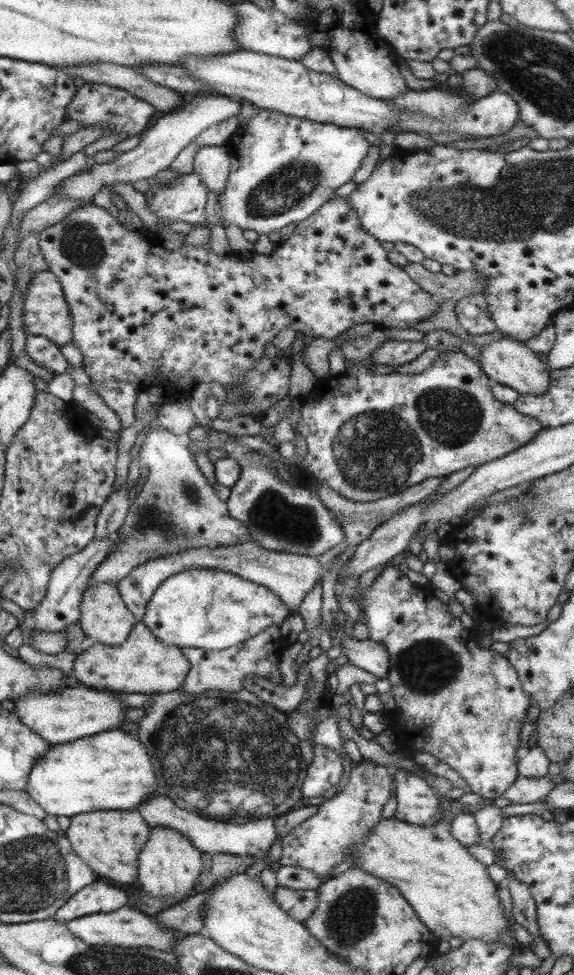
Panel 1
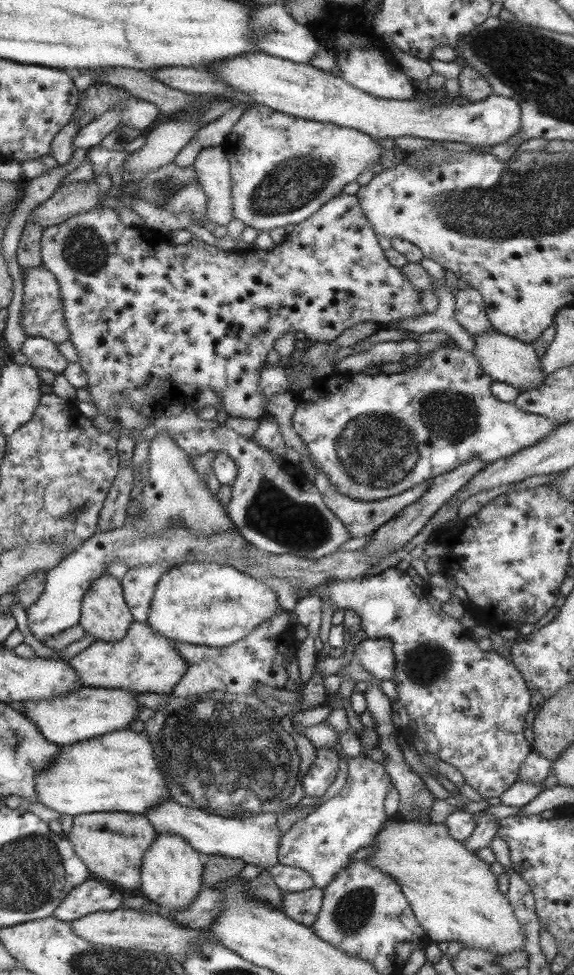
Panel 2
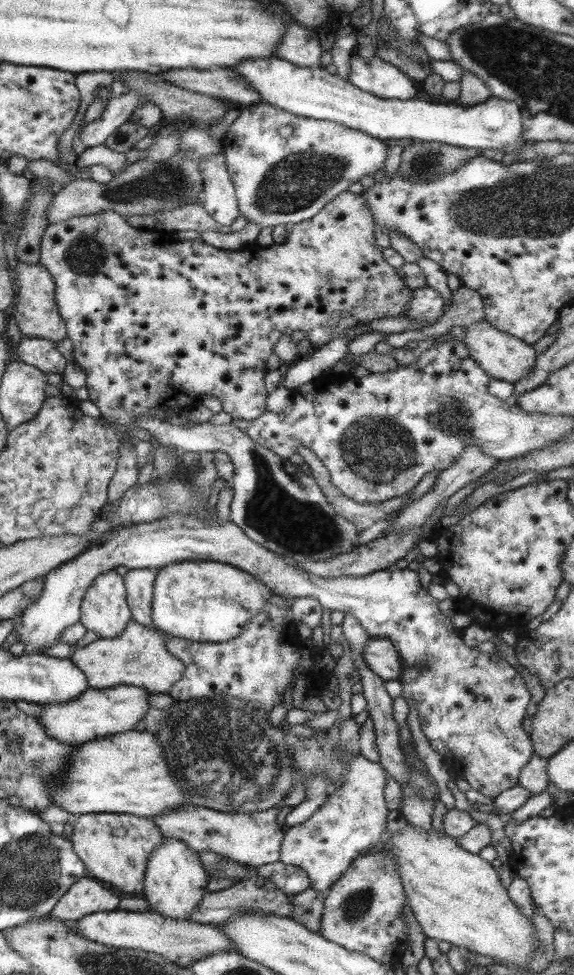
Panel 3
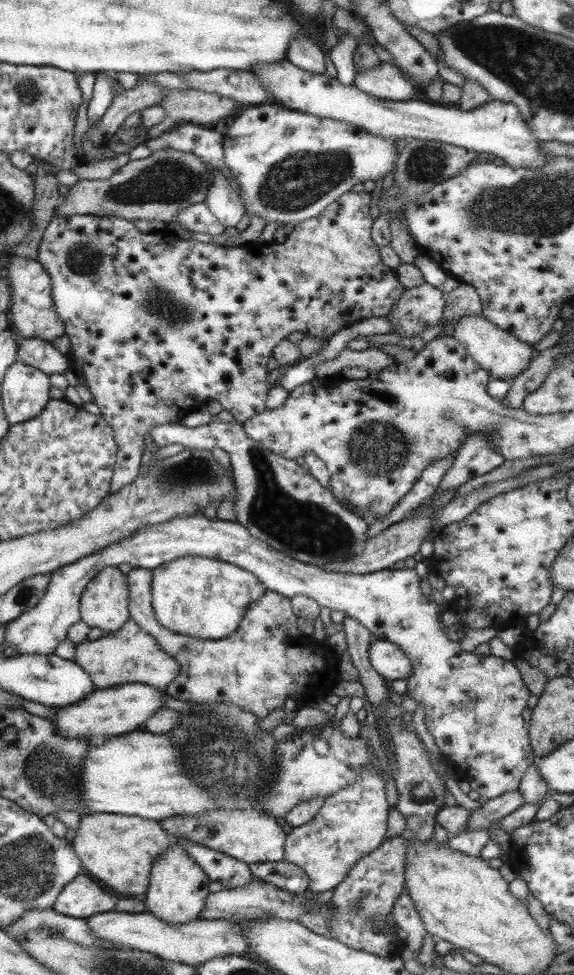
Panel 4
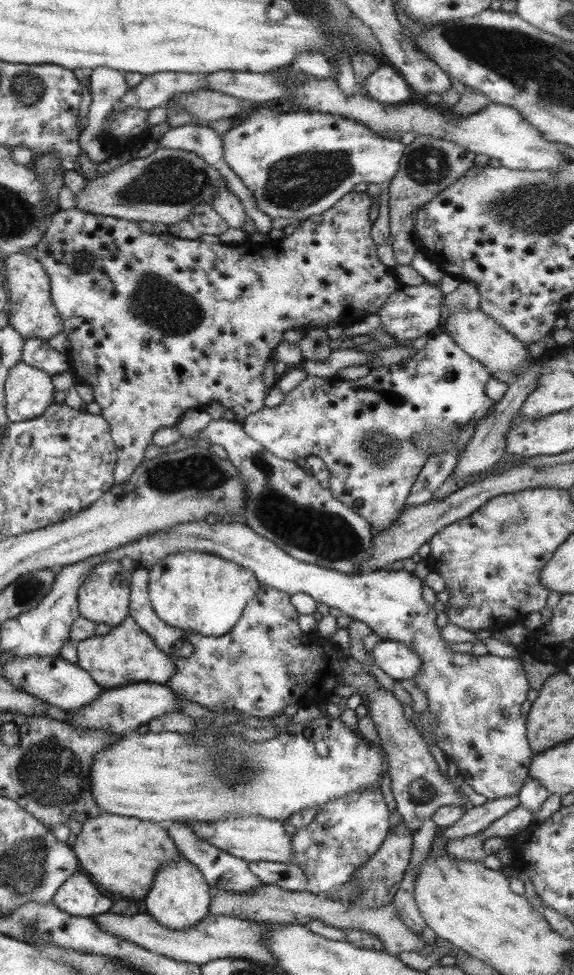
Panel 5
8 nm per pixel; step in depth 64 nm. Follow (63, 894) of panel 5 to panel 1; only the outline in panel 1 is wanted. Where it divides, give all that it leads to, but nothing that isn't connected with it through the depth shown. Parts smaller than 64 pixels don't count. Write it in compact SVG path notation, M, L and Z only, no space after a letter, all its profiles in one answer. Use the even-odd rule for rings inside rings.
M98 879L72 894L71 898L68 898L61 908L55 911L52 918L64 923L66 920L90 914L113 912L125 906L127 899L125 895L121 889Z

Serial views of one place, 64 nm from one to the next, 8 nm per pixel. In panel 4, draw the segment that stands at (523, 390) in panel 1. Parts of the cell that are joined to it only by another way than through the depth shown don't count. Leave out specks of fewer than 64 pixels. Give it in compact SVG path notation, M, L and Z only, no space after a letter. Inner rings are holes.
M480 314L462 316L448 333L463 346L467 354L485 372L488 372L490 379L512 380L529 366L529 361L534 354L532 346L526 345L508 332L497 328Z

